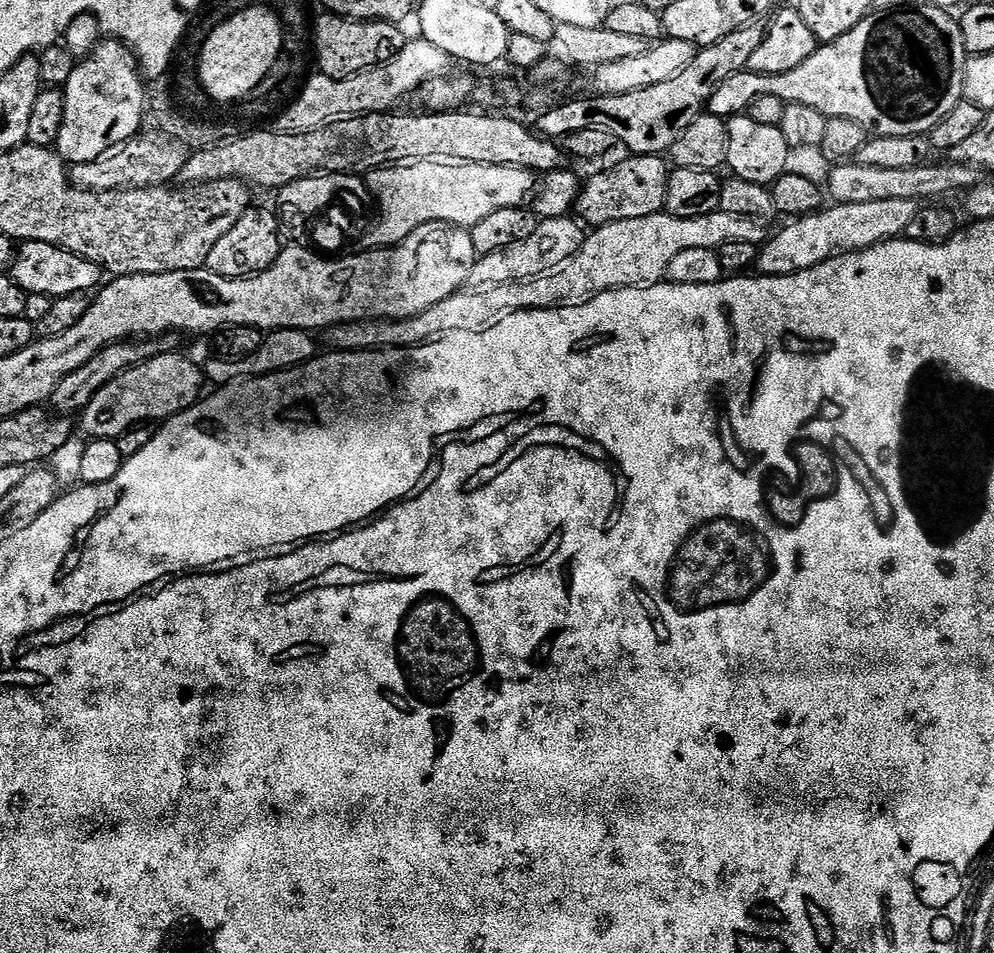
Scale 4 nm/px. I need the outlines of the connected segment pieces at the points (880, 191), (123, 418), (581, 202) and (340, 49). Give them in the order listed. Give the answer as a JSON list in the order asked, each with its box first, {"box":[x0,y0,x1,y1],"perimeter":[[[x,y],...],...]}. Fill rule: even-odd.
[{"box":[826,162,978,204],"perimeter":[[[841,162],[831,169],[826,192],[837,204],[854,202],[883,202],[889,198],[906,198],[917,202],[928,202],[931,196],[944,196],[947,192],[963,193],[978,183],[977,169],[970,164],[932,164],[925,162],[919,168],[907,170],[882,170],[882,166],[866,166],[859,162]]]},{"box":[79,350,206,441],"perimeter":[[[180,350],[161,352],[141,364],[135,364],[133,368],[127,368],[106,386],[102,386],[102,390],[90,398],[79,417],[81,426],[89,432],[87,435],[97,440],[118,441],[124,432],[136,425],[169,420],[197,403],[205,391],[206,377],[201,365],[196,365],[182,353]]]},{"box":[575,155,671,228],"perimeter":[[[654,155],[626,157],[628,159],[585,179],[576,199],[575,215],[589,227],[597,228],[610,222],[629,218],[650,217],[665,209],[671,167],[665,157]]]},{"box":[314,14,406,80],"perimeter":[[[324,14],[316,28],[314,24],[314,52],[316,48],[319,71],[325,76],[341,80],[385,64],[405,46],[406,35],[400,28],[403,27],[399,23],[386,20],[350,20],[346,16]]]}]

